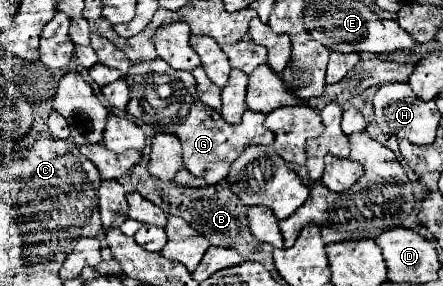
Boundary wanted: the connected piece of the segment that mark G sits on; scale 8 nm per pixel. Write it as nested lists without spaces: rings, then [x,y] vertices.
[[[162,59],[144,61],[132,65],[126,73],[126,83],[130,89],[130,103],[126,107],[128,115],[142,119],[160,133],[172,133],[182,143],[184,167],[196,175],[204,177],[210,185],[226,179],[232,161],[252,145],[272,145],[274,134],[264,129],[266,115],[247,109],[243,121],[238,125],[226,123],[220,113],[208,109],[202,101],[194,97],[194,77],[188,71],[176,71],[168,67]]]

